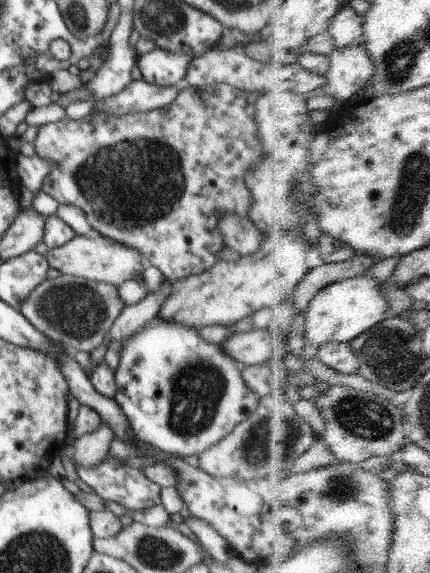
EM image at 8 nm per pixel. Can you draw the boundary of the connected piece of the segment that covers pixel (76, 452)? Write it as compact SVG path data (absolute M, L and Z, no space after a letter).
M102 423L94 432L82 435L72 442L73 462L78 467L96 468L109 456L109 448L115 437L113 430Z

